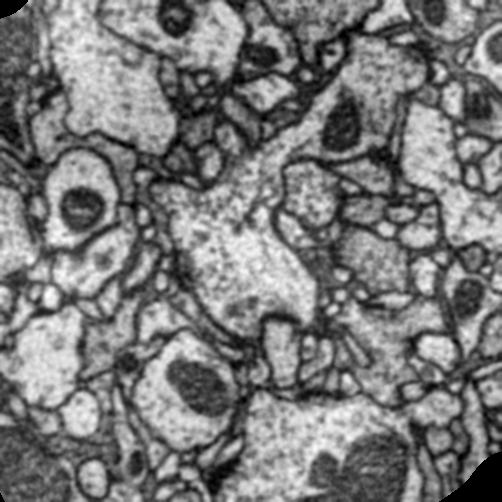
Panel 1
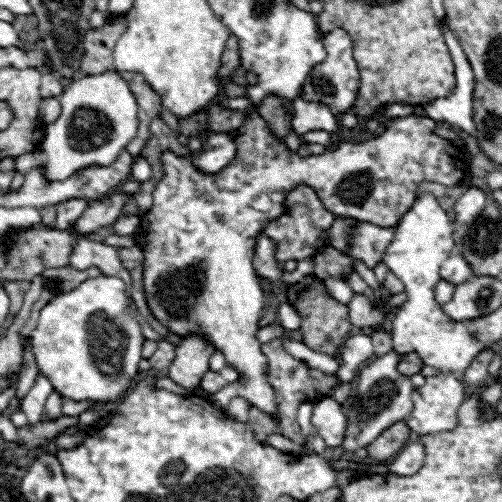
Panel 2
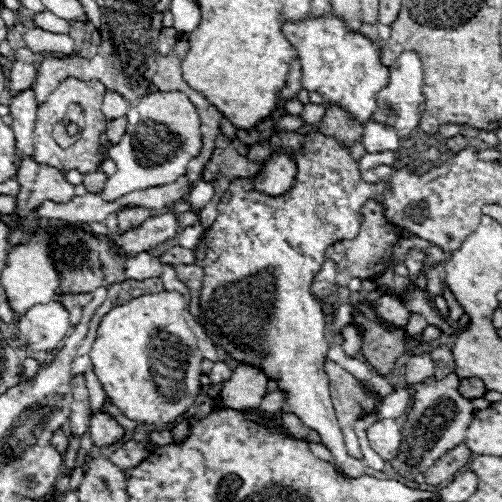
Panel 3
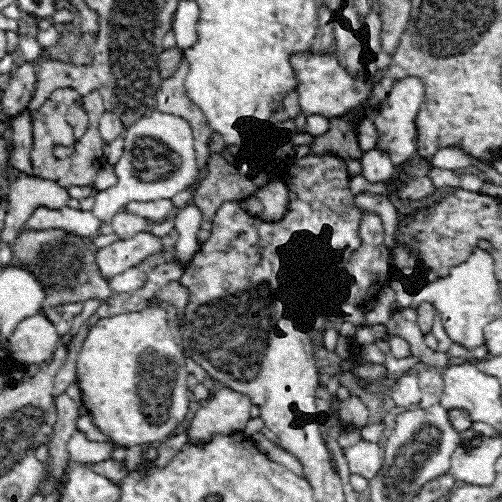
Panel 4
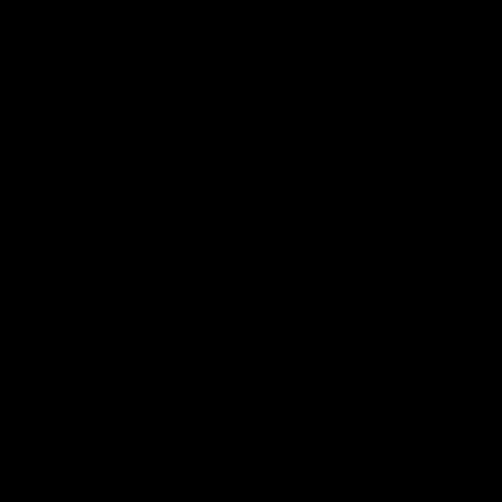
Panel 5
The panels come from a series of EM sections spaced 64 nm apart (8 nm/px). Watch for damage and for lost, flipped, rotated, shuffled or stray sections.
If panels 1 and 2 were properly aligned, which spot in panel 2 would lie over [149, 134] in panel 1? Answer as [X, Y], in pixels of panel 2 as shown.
[183, 94]

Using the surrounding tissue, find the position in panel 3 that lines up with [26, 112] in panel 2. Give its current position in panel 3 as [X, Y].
[90, 125]

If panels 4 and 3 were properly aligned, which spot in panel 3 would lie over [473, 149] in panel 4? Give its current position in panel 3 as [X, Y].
[477, 119]

